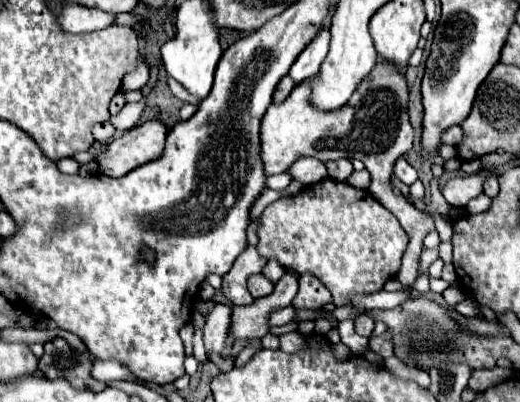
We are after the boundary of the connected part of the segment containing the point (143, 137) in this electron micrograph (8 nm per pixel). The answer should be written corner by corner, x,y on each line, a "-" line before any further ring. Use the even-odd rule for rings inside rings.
159,121
141,123
115,137
109,151
99,159
99,167
109,177
123,177
135,167
155,161
163,155
167,127

